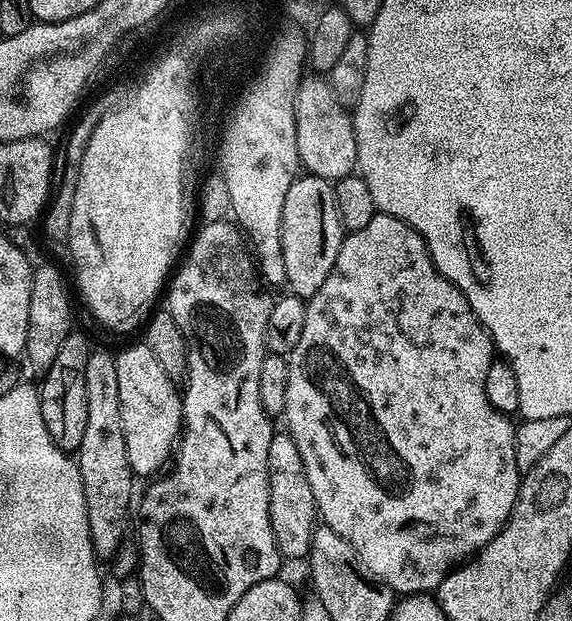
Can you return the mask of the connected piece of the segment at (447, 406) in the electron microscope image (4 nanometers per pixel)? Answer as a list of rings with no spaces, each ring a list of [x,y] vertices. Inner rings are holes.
[[[377,211],[366,227],[353,229],[340,244],[338,259],[326,275],[326,283],[306,301],[306,324],[298,338],[294,351],[287,355],[286,407],[282,414],[286,431],[298,446],[302,455],[302,467],[306,467],[306,479],[310,479],[310,491],[314,491],[314,503],[319,520],[333,529],[350,547],[364,566],[364,572],[389,585],[396,595],[428,595],[446,579],[453,569],[476,556],[490,539],[500,534],[500,529],[512,514],[516,496],[520,490],[522,473],[515,462],[515,424],[509,414],[499,413],[486,399],[486,371],[494,359],[492,337],[484,324],[474,315],[466,295],[446,279],[434,267],[428,253],[428,244],[402,219]]]

